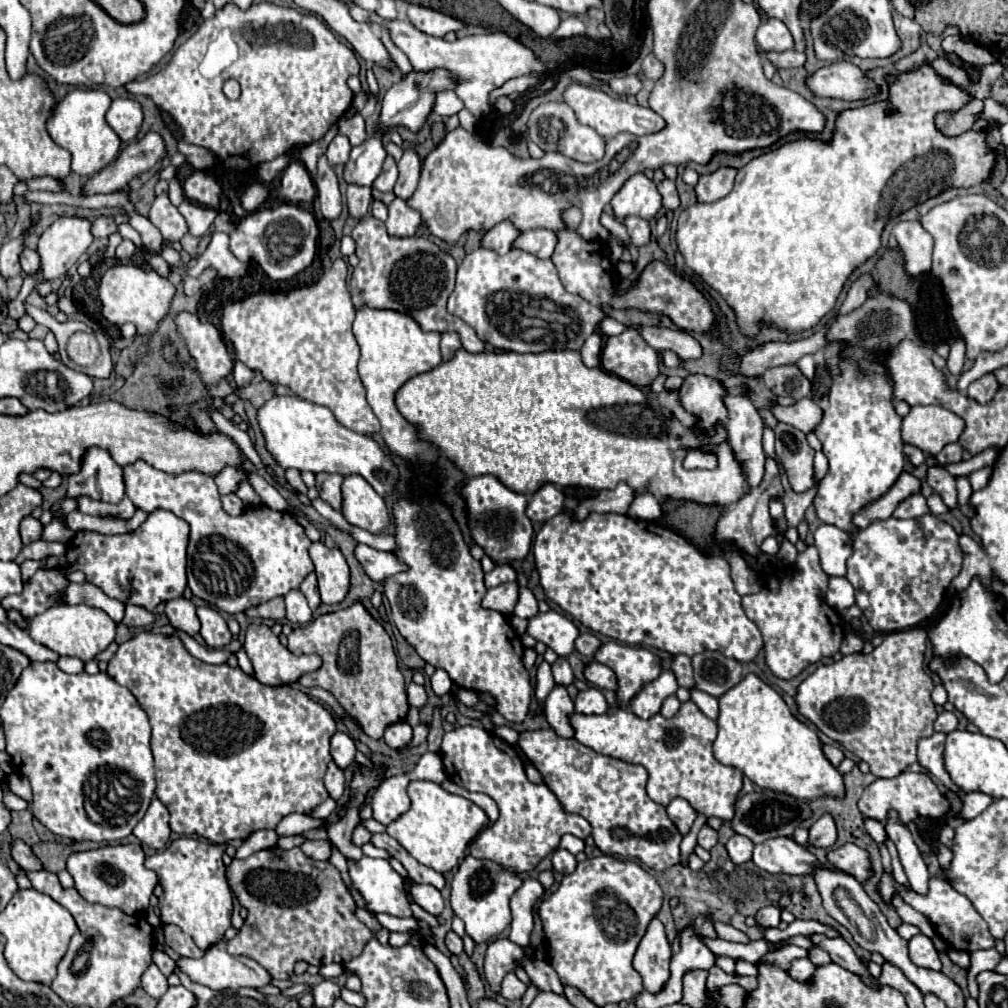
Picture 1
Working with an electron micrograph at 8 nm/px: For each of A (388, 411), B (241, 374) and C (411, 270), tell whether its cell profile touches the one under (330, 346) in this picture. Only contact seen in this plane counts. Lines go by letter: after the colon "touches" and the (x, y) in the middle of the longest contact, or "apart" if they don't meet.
A: touches (360, 376)
B: touches (245, 364)
C: touches (351, 297)

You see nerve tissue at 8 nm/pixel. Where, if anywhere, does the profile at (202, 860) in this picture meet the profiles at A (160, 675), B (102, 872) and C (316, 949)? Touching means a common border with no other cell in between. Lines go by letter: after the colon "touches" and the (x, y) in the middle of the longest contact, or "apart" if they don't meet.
A: touches (204, 839)
B: touches (152, 870)
C: touches (228, 882)

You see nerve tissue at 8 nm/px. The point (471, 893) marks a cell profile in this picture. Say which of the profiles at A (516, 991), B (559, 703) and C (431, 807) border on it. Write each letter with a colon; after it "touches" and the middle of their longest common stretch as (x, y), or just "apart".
A: apart
B: apart
C: touches (461, 861)

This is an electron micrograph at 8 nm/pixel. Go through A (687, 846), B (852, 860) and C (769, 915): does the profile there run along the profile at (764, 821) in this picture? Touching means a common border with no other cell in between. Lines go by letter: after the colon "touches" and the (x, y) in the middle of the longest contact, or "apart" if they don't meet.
A: apart
B: apart
C: apart

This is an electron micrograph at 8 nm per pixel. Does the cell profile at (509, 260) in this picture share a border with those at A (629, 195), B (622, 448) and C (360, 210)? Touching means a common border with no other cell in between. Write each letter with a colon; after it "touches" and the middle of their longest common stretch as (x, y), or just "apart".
A: apart
B: touches (537, 352)
C: apart

